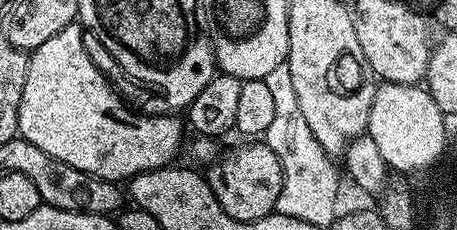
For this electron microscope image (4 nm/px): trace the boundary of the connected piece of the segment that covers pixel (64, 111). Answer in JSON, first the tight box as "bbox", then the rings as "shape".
{"bbox":[17,24,183,183],"shape":[[[74,24],[63,28],[63,32],[55,32],[55,36],[51,36],[51,40],[46,40],[44,44],[39,44],[39,48],[35,48],[29,54],[27,84],[23,84],[23,100],[19,100],[19,124],[17,125],[17,129],[20,137],[27,139],[31,144],[35,144],[35,148],[43,148],[43,152],[47,152],[47,156],[55,156],[59,160],[63,160],[63,164],[71,164],[71,168],[79,168],[83,172],[93,174],[96,178],[106,178],[108,182],[120,183],[122,180],[135,177],[136,174],[142,174],[148,170],[161,170],[164,166],[170,165],[176,159],[173,157],[180,150],[182,153],[183,150],[183,142],[181,146],[182,119],[180,122],[177,119],[180,117],[174,116],[169,112],[160,112],[161,114],[136,114],[135,111],[128,110],[125,107],[124,100],[113,91],[112,84],[101,75],[100,68],[93,63],[93,58],[89,55],[88,48],[85,47],[84,37],[86,38],[86,35],[83,33],[82,27]]]}

